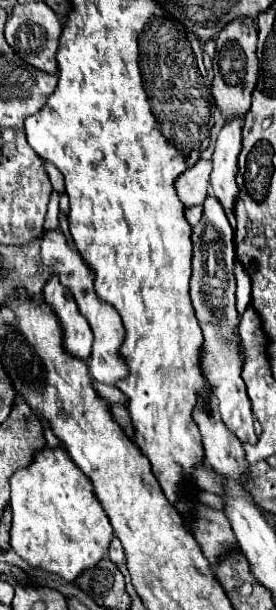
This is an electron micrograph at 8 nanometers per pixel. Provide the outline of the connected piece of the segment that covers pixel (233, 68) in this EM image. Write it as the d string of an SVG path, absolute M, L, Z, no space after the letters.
M231 21L217 37L217 55L213 59L213 99L225 121L243 119L251 107L251 93L259 79L259 59L257 59L257 29L253 21Z

